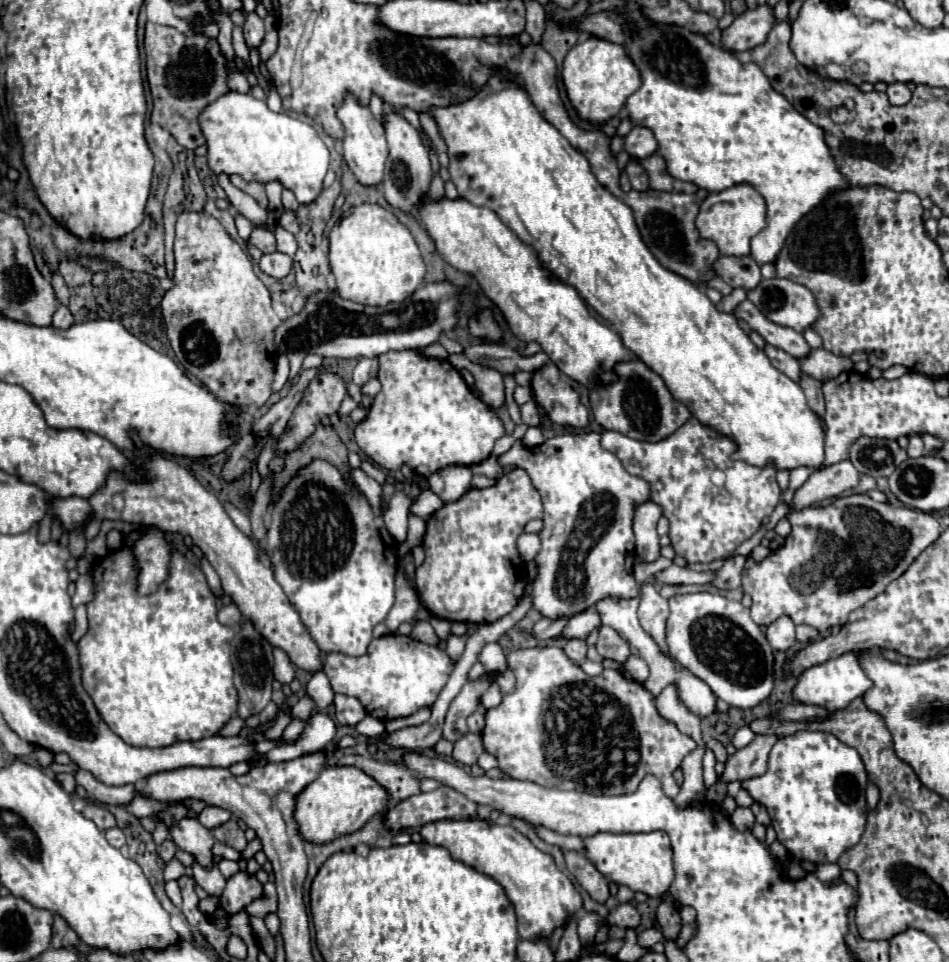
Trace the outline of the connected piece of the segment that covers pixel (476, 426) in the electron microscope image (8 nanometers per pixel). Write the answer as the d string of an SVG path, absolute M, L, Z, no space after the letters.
M414 350L386 352L380 356L378 378L382 382L382 390L376 394L366 420L356 426L354 438L360 450L386 470L398 470L402 464L408 464L420 476L430 476L444 464L472 466L486 460L494 448L494 442L504 436L504 426L496 412L492 412L470 392L458 370L448 360L426 358Z

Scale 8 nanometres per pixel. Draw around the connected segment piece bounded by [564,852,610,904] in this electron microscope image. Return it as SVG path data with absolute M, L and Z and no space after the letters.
M564 852L564 858L568 864L568 870L574 874L578 884L592 896L592 900L604 904L610 898L608 882L596 870L596 866L584 854L578 854L578 852Z

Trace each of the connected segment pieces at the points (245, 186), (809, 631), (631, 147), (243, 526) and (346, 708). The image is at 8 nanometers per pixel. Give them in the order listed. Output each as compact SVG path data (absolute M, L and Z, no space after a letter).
M230 176L230 182L232 182L236 188L240 188L242 192L250 194L262 208L268 208L268 198L266 198L264 184L260 184L260 182L246 182L246 180L242 180L240 176Z
M796 626L796 640L802 644L808 644L812 640L816 640L820 636L820 632L816 628L808 628L808 626Z
M634 126L630 130L630 134L624 138L624 150L632 156L632 158L648 158L658 150L658 142L654 138L654 134L650 132L650 128L644 126Z
M224 504L224 508L226 508L228 516L234 520L234 524L236 524L246 536L252 538L252 528L250 528L250 520L248 520L248 516L246 516L244 512L240 512L238 508L234 508L232 504Z
M336 694L334 696L334 706L336 706L336 718L340 724L348 724L348 726L356 726L364 716L364 706L352 698L352 696L344 696L344 694Z

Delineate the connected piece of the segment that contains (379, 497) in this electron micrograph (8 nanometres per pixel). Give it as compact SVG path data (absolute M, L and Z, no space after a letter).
M356 468L356 470L352 470L352 478L354 478L354 482L356 482L356 486L358 486L358 490L366 496L366 500L368 500L368 504L372 506L372 512L376 514L376 516L380 516L382 514L382 500L384 500L384 494L382 494L382 486L374 480L374 478L370 478L370 476L366 476L360 468Z

